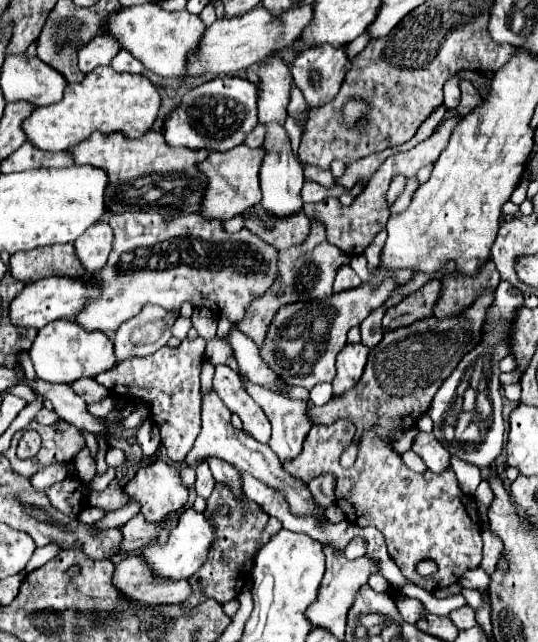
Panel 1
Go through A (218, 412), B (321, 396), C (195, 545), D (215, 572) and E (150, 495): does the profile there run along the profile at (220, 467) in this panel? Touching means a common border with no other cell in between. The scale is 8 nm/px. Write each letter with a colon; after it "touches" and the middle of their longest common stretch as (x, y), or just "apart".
A: touches (226, 462)
B: apart
C: apart
D: touches (230, 490)
E: apart

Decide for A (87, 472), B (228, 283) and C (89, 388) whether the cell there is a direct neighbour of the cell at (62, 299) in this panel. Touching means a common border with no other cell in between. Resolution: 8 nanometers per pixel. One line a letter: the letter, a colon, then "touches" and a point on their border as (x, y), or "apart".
A: apart
B: touches (89, 299)
C: apart

